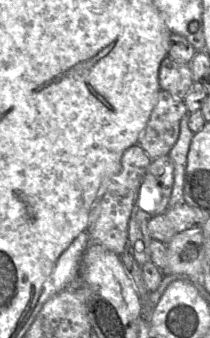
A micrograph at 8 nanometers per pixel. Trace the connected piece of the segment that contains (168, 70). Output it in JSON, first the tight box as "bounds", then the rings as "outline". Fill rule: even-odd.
{"bounds":[158,57,194,100],"outline":[[[169,57],[163,59],[158,76],[161,90],[184,100],[194,83],[189,65],[178,63]]]}

